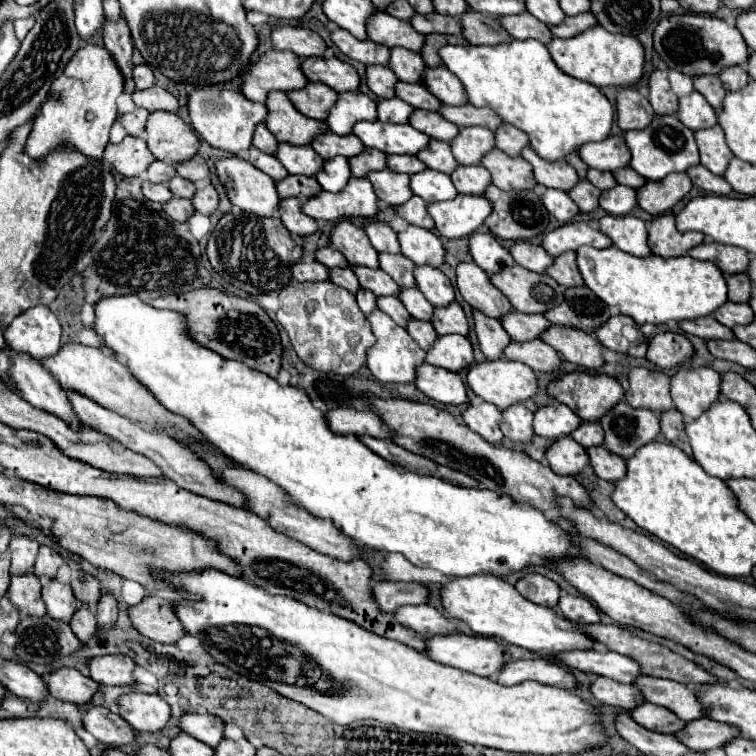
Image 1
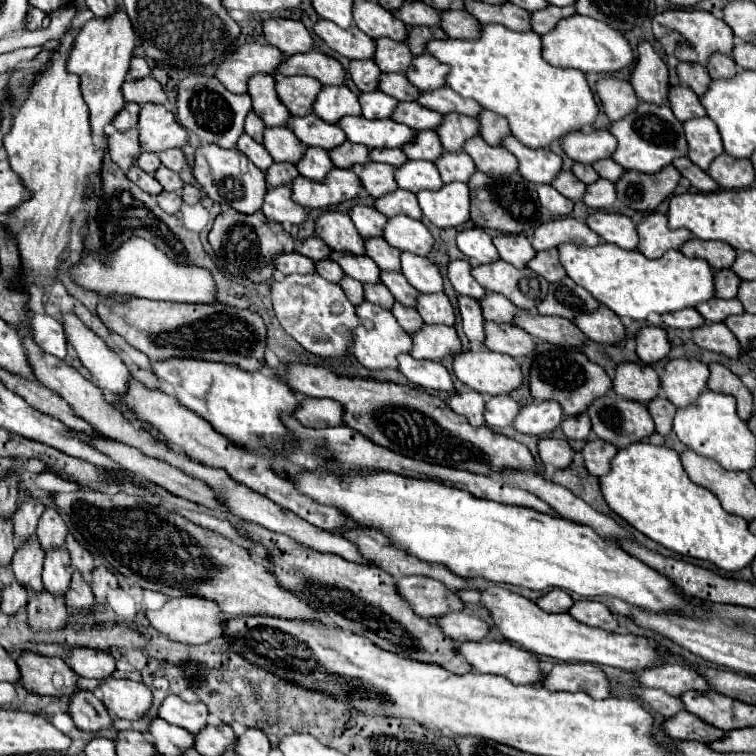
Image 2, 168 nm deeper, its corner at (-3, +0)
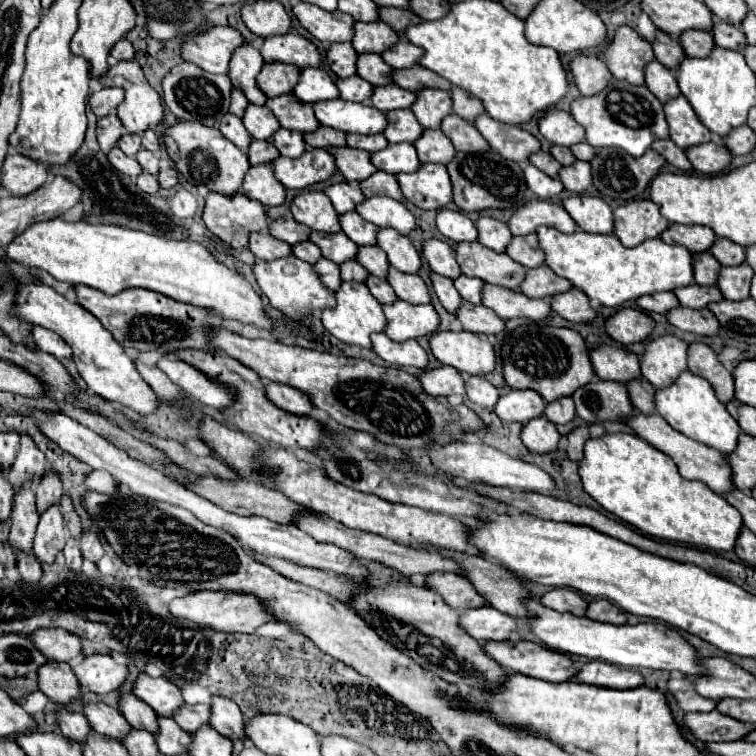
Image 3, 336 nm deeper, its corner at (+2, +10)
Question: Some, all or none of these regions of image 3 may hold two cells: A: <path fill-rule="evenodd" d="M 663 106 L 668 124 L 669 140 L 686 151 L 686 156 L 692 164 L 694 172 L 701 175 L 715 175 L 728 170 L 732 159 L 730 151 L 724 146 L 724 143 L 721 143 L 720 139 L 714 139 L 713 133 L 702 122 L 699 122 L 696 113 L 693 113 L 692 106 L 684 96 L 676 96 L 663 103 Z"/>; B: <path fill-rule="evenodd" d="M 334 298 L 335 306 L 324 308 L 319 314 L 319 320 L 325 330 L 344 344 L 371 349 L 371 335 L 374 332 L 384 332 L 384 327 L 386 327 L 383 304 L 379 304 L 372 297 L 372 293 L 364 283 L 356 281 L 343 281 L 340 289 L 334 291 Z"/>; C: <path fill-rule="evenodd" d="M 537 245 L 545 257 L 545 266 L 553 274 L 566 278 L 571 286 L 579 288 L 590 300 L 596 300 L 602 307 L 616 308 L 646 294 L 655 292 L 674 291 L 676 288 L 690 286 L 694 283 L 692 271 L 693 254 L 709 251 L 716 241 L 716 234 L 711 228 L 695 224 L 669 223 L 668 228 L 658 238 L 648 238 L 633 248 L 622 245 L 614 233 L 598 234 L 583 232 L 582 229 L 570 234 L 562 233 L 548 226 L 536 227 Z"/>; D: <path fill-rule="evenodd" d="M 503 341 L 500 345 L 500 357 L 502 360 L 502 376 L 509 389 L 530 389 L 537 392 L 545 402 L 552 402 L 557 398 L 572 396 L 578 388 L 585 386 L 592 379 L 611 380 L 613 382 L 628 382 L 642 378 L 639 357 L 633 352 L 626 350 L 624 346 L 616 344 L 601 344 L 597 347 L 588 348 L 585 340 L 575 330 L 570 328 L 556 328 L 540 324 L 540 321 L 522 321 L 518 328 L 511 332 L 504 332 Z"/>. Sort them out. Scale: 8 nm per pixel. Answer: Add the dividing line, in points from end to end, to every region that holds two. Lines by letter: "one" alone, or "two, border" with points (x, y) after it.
A: two, border (714, 139), (690, 145), (685, 150)
B: one
C: two, border (659, 237), (667, 243), (681, 245), (692, 255)
D: two, border (589, 348), (589, 362), (595, 376)

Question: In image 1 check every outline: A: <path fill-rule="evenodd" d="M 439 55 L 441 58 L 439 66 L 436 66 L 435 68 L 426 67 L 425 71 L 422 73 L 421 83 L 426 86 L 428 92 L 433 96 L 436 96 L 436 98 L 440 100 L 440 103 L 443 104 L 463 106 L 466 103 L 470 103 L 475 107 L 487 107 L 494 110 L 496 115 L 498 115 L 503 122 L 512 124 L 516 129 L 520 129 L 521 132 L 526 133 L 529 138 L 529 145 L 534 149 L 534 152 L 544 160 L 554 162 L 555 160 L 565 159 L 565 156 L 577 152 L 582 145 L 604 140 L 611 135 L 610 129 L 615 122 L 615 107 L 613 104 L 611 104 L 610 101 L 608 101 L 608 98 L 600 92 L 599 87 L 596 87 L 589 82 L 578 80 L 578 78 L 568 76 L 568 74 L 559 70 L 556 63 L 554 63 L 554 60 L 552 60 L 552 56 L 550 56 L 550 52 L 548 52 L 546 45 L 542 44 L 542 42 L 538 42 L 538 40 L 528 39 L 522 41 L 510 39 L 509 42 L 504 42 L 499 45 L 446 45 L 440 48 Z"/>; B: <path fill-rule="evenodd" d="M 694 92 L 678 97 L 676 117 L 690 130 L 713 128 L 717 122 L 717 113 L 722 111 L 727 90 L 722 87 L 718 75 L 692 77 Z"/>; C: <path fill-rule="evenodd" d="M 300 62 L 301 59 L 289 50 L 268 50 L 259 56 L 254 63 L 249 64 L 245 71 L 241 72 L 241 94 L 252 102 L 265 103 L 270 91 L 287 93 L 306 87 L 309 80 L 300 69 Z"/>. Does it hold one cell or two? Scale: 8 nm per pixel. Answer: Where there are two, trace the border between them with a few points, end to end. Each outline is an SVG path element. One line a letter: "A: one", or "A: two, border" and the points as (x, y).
A: two, border (441, 63), (459, 81), (468, 102)
B: two, border (694, 91), (697, 91), (716, 113)
C: one

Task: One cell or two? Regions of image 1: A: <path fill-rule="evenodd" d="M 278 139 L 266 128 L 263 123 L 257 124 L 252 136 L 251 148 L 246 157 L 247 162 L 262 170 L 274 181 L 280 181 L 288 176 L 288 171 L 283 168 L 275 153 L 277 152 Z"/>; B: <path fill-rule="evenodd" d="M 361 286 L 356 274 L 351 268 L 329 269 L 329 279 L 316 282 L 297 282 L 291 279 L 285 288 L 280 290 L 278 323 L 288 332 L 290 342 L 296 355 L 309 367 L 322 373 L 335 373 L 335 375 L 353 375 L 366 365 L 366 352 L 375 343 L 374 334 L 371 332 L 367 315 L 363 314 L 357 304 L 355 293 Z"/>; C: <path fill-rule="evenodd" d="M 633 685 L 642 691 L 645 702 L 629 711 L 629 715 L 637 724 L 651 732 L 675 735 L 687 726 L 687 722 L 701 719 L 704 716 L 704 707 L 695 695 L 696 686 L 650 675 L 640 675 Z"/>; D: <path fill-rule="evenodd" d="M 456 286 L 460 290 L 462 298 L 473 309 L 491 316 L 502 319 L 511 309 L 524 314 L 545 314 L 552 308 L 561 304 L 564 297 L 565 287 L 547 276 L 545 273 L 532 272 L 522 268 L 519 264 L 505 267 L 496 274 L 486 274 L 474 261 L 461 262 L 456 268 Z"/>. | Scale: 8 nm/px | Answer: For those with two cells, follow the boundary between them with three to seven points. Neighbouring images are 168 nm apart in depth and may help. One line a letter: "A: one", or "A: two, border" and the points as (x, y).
A: two, border (251, 145), (253, 144), (260, 150), (274, 155)
B: two, border (328, 279), (341, 286), (354, 294)
C: two, border (645, 701), (667, 707), (686, 723)
D: two, border (489, 275), (488, 279), (507, 298), (512, 308)

